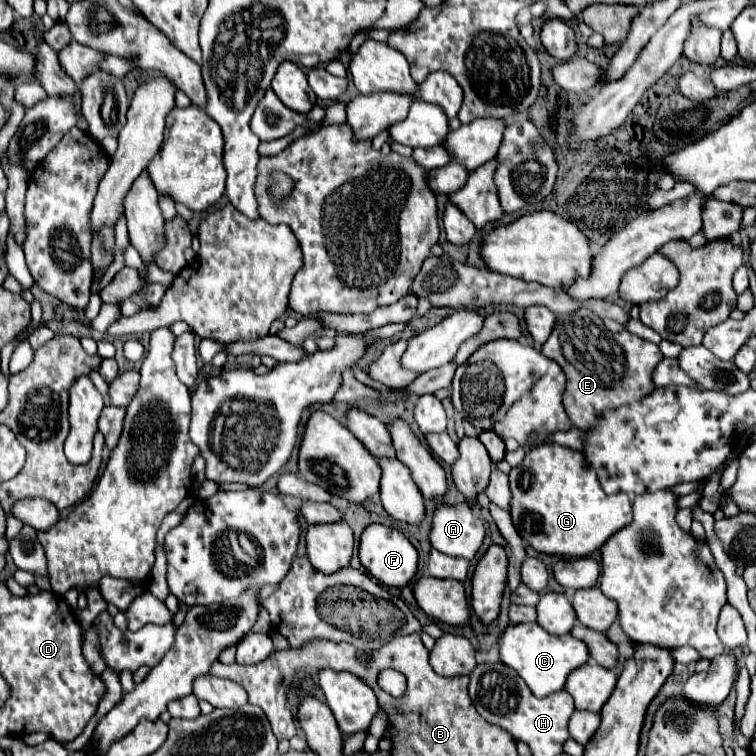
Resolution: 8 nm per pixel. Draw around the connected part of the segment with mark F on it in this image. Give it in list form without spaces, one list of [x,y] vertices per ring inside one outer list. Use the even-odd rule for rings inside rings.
[[[369,525],[363,535],[361,535],[361,543],[359,543],[359,559],[363,563],[363,567],[383,585],[387,587],[397,587],[403,589],[405,585],[411,583],[411,579],[417,573],[417,549],[409,543],[409,539],[399,533],[397,529],[385,527],[385,525]]]

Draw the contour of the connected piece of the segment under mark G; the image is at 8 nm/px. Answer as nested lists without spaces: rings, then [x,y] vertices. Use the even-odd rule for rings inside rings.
[[[543,443],[535,445],[527,451],[525,459],[511,469],[509,473],[509,487],[511,487],[511,519],[513,525],[519,529],[523,539],[529,539],[531,547],[539,553],[547,555],[561,555],[561,557],[587,557],[597,551],[615,531],[631,523],[631,499],[625,493],[607,495],[593,469],[587,467],[583,453],[573,451],[569,447],[561,447],[557,443]]]

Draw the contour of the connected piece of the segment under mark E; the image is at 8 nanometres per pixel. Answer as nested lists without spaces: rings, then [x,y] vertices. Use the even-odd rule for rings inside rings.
[[[589,309],[557,315],[551,337],[543,343],[541,353],[557,361],[565,373],[567,383],[563,407],[571,423],[579,429],[589,429],[605,409],[641,401],[647,393],[651,393],[655,389],[651,383],[651,373],[663,359],[655,343],[639,339],[627,329],[621,333],[611,333],[603,325],[603,319]]]

